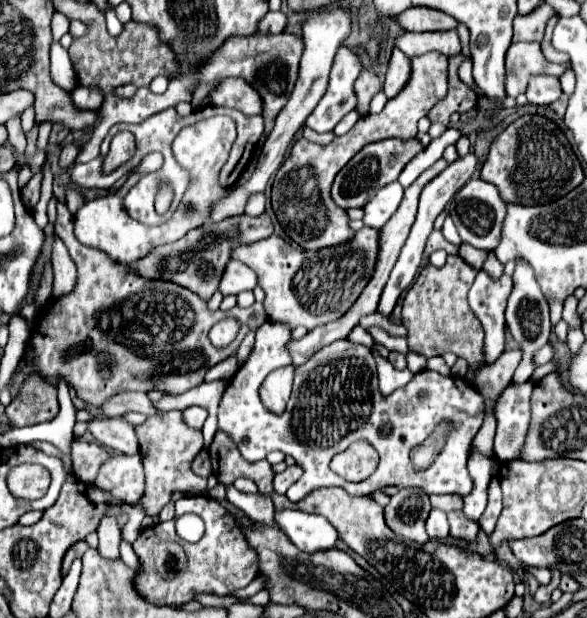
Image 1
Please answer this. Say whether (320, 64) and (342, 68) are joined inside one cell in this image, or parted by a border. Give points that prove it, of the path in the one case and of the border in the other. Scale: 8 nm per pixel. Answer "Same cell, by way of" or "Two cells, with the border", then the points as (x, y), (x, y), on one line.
Two cells, with the border (304, 125), (306, 118), (314, 111), (318, 102), (327, 92), (332, 64), (339, 47), (341, 47)

